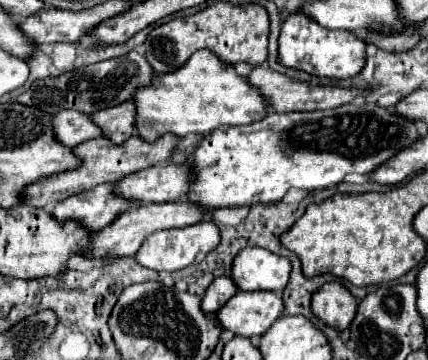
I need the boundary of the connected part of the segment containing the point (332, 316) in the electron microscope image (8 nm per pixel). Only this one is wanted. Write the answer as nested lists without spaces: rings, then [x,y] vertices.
[[[337,281],[325,283],[311,297],[313,315],[335,331],[343,331],[349,327],[351,319],[355,317],[355,307],[357,301],[353,299],[353,295]]]

